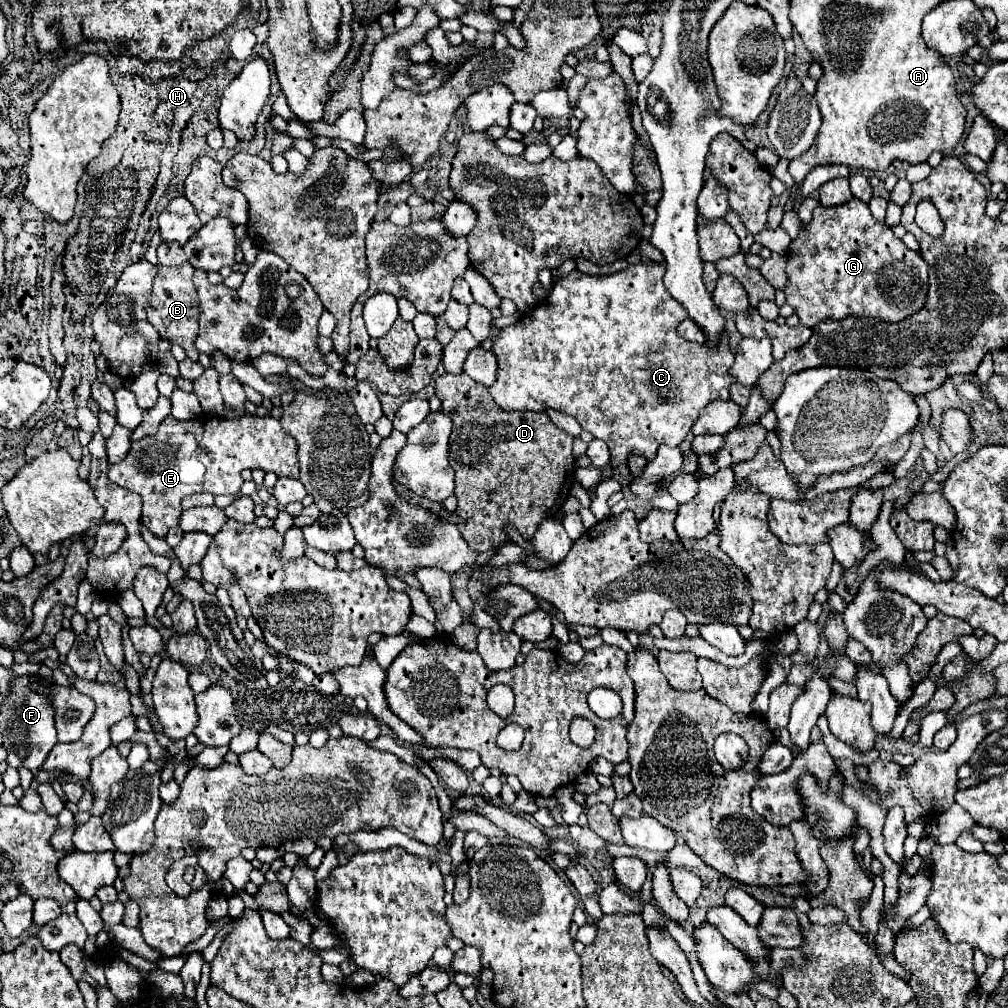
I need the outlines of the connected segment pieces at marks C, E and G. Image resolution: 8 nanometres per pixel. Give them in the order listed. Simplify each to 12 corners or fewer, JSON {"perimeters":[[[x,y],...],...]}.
{"perimeters":[[[663,265],[573,269],[493,341],[503,409],[611,465],[727,401],[729,333],[677,335]],[[167,417],[109,465],[163,539],[185,495],[299,477],[277,419]],[[859,199],[819,205],[785,259],[805,327],[899,323],[927,261]]]}

